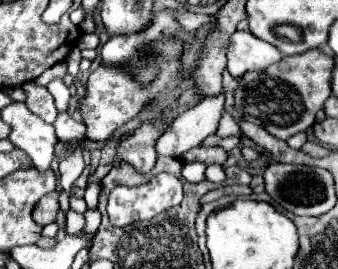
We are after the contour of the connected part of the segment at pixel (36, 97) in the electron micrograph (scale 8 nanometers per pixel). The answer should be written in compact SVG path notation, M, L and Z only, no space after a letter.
M27 82L23 86L23 90L27 92L27 100L25 100L27 108L31 112L35 112L37 116L41 116L45 122L53 124L57 118L57 110L55 110L55 102L53 102L53 96L49 94L49 90L35 86L33 82Z

